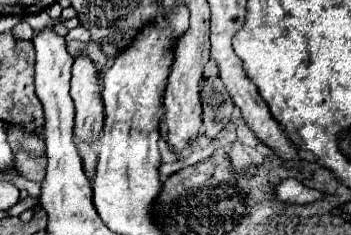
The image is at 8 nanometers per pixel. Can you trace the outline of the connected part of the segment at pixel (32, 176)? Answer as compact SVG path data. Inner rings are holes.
M20 152L20 154L16 154L16 170L26 180L42 182L42 178L46 174L46 158L32 158L32 156Z

